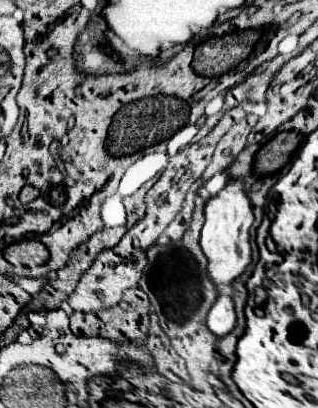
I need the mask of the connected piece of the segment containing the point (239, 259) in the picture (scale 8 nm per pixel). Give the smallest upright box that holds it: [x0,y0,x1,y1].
[200,179,254,289]

